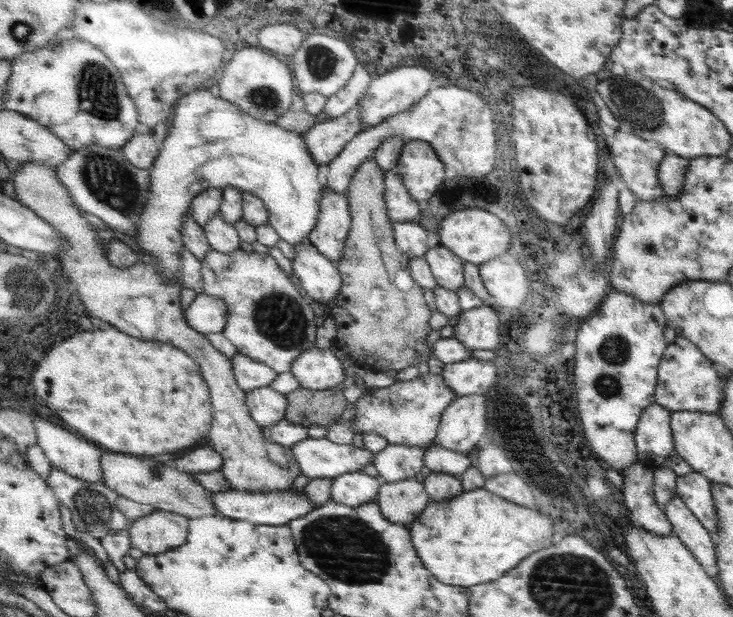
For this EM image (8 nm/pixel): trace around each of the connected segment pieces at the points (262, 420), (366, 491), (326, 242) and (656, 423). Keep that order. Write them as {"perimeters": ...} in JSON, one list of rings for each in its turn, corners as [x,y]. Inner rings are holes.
{"perimeters":[[[[271,386],[247,392],[247,406],[251,410],[253,420],[263,428],[271,428],[285,420],[287,410],[291,408],[289,398]]],[[[353,472],[347,476],[339,476],[333,480],[333,502],[347,504],[347,506],[359,506],[373,502],[383,488],[383,482],[379,478],[367,476],[363,472]]],[[[327,190],[323,200],[323,214],[319,216],[319,226],[311,234],[311,242],[323,252],[329,260],[343,262],[347,258],[349,236],[353,230],[353,214],[351,202],[347,196],[341,196],[333,190]]],[[[659,404],[643,408],[633,430],[633,442],[637,450],[637,460],[641,460],[645,466],[655,468],[675,452],[669,420],[671,412],[661,408]]]]}

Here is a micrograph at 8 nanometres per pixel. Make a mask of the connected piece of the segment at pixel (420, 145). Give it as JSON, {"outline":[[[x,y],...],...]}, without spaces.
{"outline":[[[409,140],[395,170],[415,200],[429,200],[445,180],[445,162],[425,140]]]}

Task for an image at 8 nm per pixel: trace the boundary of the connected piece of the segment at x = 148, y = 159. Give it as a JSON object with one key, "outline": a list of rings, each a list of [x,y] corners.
{"outline":[[[151,128],[151,134],[135,134],[131,138],[131,142],[123,146],[127,160],[131,160],[133,164],[137,164],[141,168],[151,170],[153,164],[159,160],[163,136],[165,136],[163,128],[159,128],[159,130]]]}

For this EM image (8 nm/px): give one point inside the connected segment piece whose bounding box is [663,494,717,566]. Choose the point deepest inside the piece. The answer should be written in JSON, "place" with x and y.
{"place":[693,535]}

